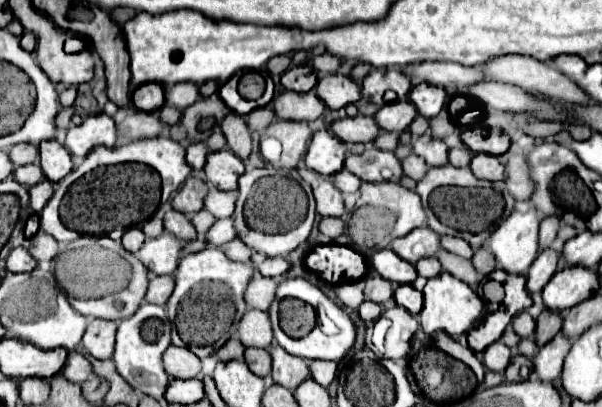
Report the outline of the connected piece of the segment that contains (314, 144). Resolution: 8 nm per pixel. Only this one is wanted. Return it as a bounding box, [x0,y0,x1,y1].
[305,131,347,175]

